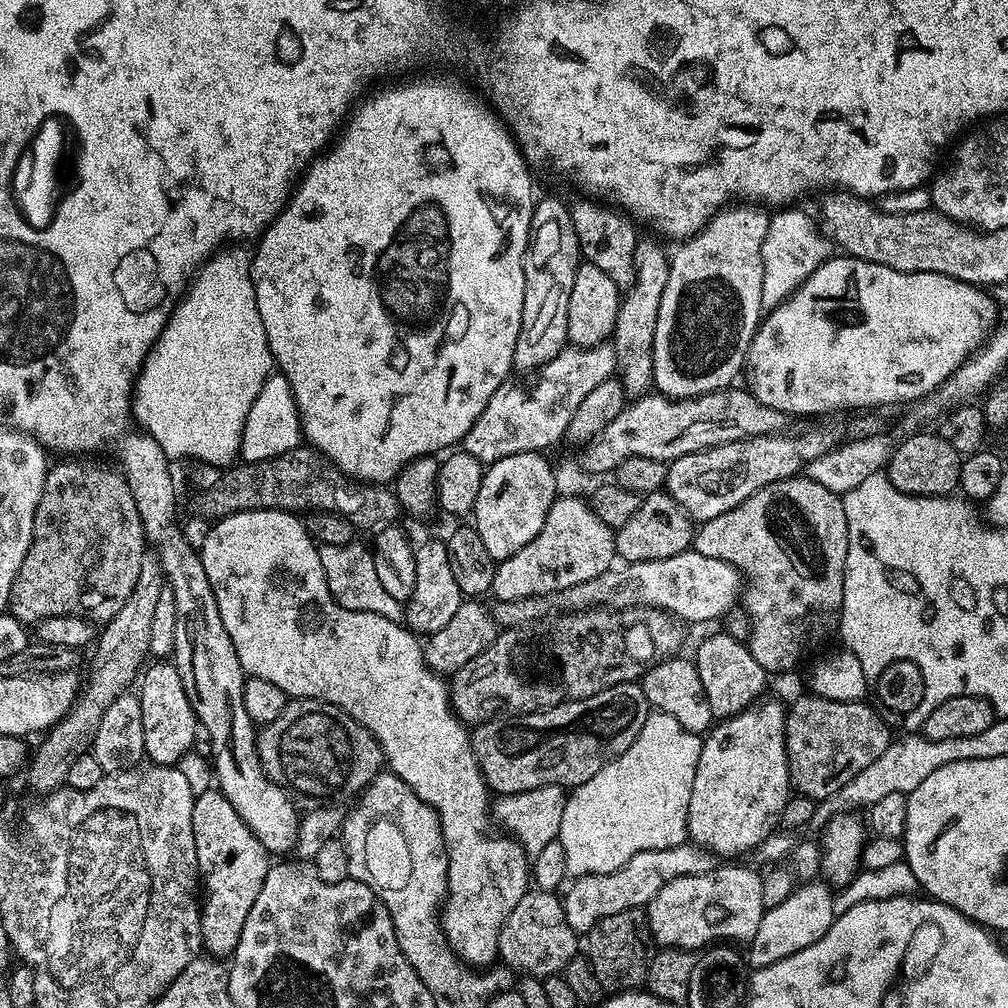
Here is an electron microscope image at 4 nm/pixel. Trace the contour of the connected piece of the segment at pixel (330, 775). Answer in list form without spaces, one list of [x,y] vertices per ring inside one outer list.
[[[307,698],[289,699],[286,707],[259,729],[256,749],[260,755],[262,770],[275,784],[293,793],[296,791],[297,797],[313,796],[316,799],[313,801],[316,802],[340,802],[336,800],[348,799],[351,801],[359,797],[386,764],[384,751],[380,748],[375,734],[366,730],[366,726],[362,726],[357,720],[350,718],[350,714],[335,708],[333,704]]]

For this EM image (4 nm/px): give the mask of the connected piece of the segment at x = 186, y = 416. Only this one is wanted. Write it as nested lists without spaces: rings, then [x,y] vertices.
[[[225,246],[196,269],[136,377],[132,398],[135,423],[137,420],[141,424],[137,425],[173,461],[189,456],[192,462],[227,469],[239,457],[246,414],[250,414],[250,406],[254,406],[254,398],[258,398],[266,378],[273,375],[272,351],[266,342],[266,326],[262,326],[252,285],[252,252],[244,248],[247,247]]]

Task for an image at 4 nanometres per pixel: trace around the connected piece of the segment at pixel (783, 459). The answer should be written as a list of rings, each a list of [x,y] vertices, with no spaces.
[[[835,419],[805,423],[808,425],[797,436],[751,436],[745,440],[735,440],[713,448],[682,454],[668,464],[664,488],[693,521],[703,522],[718,518],[718,514],[734,510],[734,506],[746,502],[750,494],[762,490],[766,485],[785,480],[807,469],[808,464],[814,462],[814,458],[822,458],[822,454],[841,443],[840,428],[832,420]]]

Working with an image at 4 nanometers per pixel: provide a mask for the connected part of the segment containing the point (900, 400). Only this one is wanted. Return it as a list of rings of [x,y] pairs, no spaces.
[[[836,254],[833,255],[825,264],[820,264],[818,270],[814,270],[814,274],[810,274],[810,278],[806,278],[806,282],[800,288],[797,288],[788,299],[783,300],[780,304],[777,304],[775,308],[771,309],[761,319],[759,328],[756,329],[754,338],[750,342],[748,347],[748,359],[746,361],[746,377],[748,376],[748,384],[746,383],[747,391],[752,393],[752,396],[762,402],[766,406],[770,406],[774,410],[783,412],[789,417],[792,416],[808,416],[804,418],[820,418],[825,414],[836,414],[832,412],[844,412],[847,408],[868,408],[864,410],[876,410],[872,408],[880,408],[883,404],[904,404],[907,405],[909,402],[915,402],[917,400],[923,400],[925,396],[930,395],[938,386],[942,386],[942,382],[946,382],[946,378],[950,378],[950,374],[954,374],[954,370],[958,370],[958,366],[962,366],[965,360],[992,335],[994,329],[997,327],[998,319],[996,320],[996,304],[987,296],[983,287],[967,284],[962,282],[958,278],[950,278],[946,274],[934,274],[933,272],[903,272],[902,270],[890,270],[890,266],[878,266],[874,262],[866,262],[865,260],[857,260],[855,256],[847,254]]]

